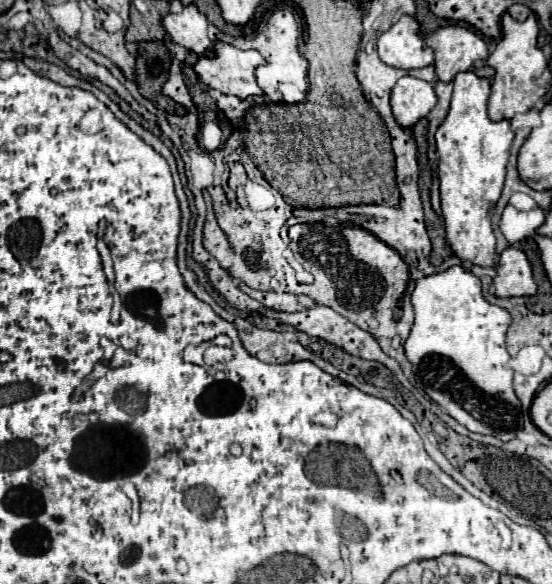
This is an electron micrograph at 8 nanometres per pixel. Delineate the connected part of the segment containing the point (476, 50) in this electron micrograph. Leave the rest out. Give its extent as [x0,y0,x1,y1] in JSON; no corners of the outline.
[426,24,494,82]

